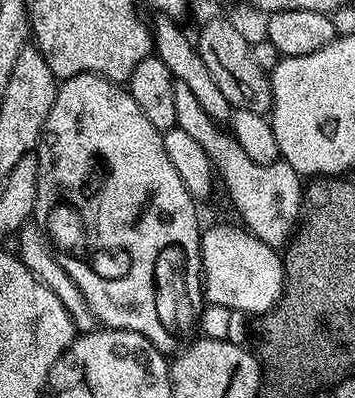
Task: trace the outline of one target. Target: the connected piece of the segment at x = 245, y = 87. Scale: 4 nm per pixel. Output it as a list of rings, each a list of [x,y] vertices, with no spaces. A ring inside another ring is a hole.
[[[223,17],[205,22],[197,36],[197,48],[201,59],[205,59],[205,67],[209,67],[209,75],[213,75],[217,87],[221,87],[225,99],[229,99],[232,107],[270,114],[271,78],[261,67],[257,67],[257,63],[253,63],[251,41],[233,22]]]

